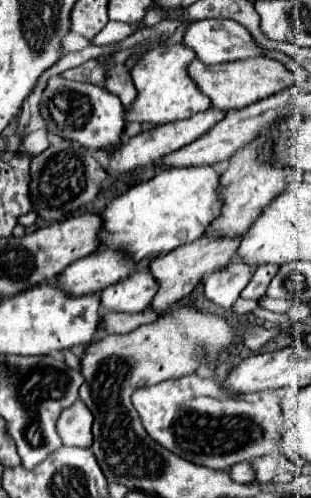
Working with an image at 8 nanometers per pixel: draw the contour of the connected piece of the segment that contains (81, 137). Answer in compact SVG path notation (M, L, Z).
M52 75L42 91L40 115L46 121L48 133L54 133L62 139L74 139L88 149L104 147L104 143L120 143L124 133L124 107L116 95L104 87L92 83L78 83L64 79L62 75Z

